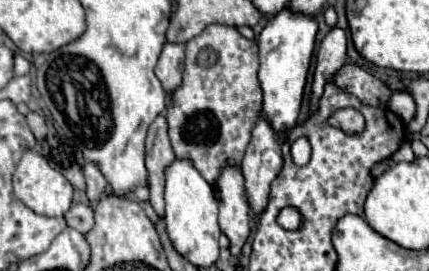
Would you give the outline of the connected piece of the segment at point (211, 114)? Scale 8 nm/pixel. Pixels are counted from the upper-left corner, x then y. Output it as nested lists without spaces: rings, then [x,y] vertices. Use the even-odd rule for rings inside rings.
[[[210,24],[206,26],[198,36],[186,42],[186,68],[184,68],[184,80],[178,90],[172,92],[172,102],[166,108],[168,118],[168,134],[172,148],[176,156],[188,156],[196,170],[214,184],[216,176],[220,174],[220,168],[224,164],[240,164],[240,158],[244,156],[244,148],[248,146],[252,124],[256,124],[256,116],[262,108],[262,88],[258,82],[258,46],[256,42],[240,36],[240,32],[232,26],[224,24]],[[202,48],[212,48],[218,54],[218,62],[212,68],[198,68],[196,56]]]

